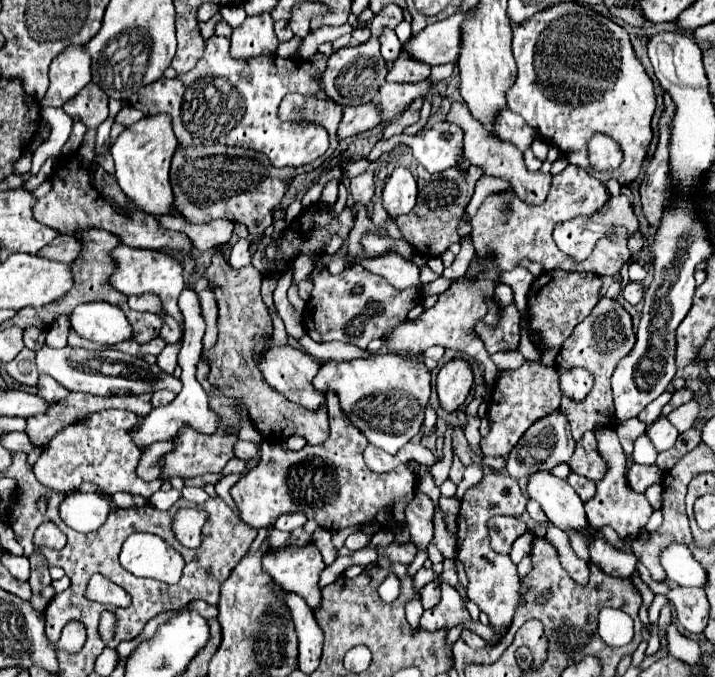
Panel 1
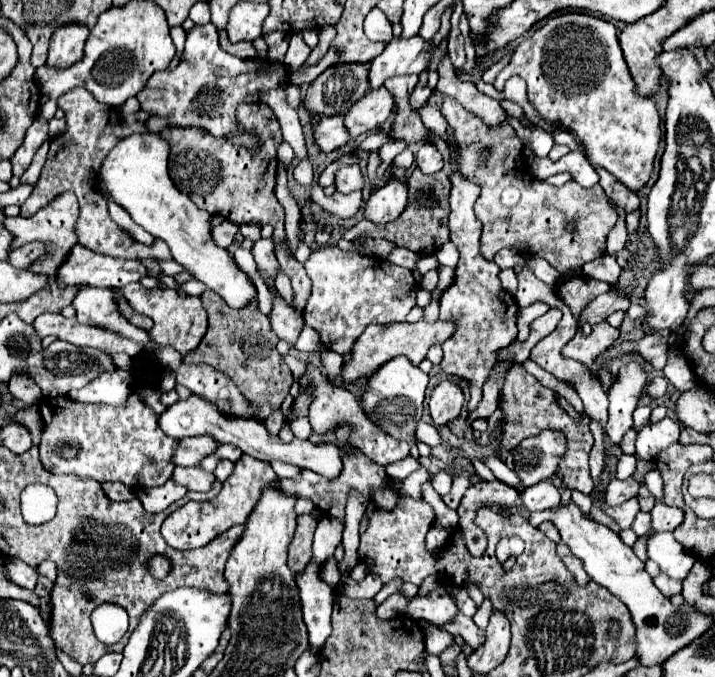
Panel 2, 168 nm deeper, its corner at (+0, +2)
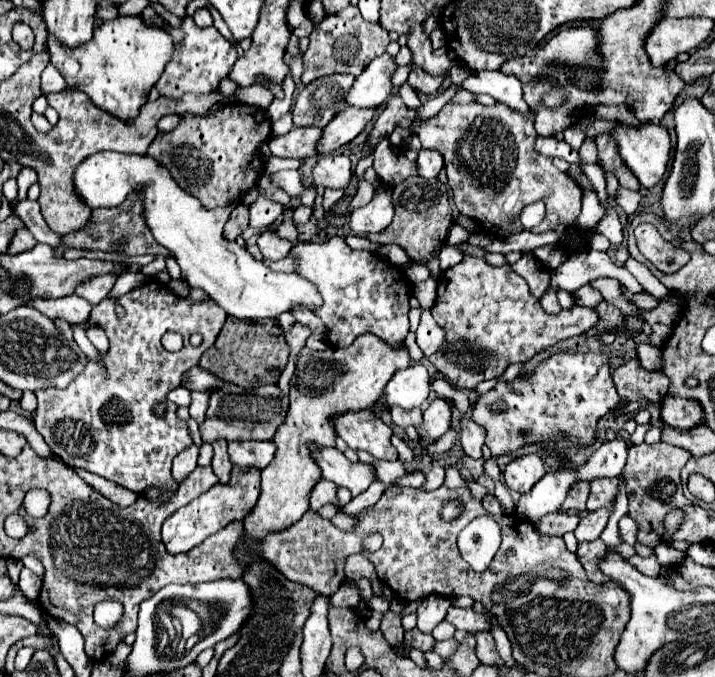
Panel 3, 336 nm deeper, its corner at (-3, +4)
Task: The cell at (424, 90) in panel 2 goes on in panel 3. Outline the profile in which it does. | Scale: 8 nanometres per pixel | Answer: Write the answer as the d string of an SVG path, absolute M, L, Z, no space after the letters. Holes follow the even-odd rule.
M411 66L407 82L409 82L411 88L415 88L415 90L427 94L427 96L433 96L439 90L439 86L443 84L443 78L441 76L433 76L433 74L425 72L419 66Z

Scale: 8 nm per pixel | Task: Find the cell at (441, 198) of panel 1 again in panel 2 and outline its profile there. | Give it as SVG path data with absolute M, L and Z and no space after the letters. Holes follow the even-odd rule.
M418 168L412 172L410 180L408 180L408 190L410 190L410 198L408 198L408 206L406 210L398 216L398 220L388 222L388 224L376 224L370 220L360 220L356 226L352 226L344 238L352 240L358 236L368 236L368 238L386 238L390 242L394 242L396 246L408 248L416 254L434 254L440 250L442 244L448 242L448 196L450 196L450 180L448 176L440 170L436 174L422 174Z

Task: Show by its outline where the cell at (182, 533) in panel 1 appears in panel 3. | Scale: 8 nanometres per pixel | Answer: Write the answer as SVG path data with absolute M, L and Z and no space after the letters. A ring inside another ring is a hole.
M237 472L231 474L229 484L215 484L207 492L203 492L199 498L177 510L173 516L169 516L163 522L163 544L169 554L189 552L197 544L201 544L211 534L219 532L233 520L243 520L255 506L259 498L259 472L249 472L245 476L237 476Z

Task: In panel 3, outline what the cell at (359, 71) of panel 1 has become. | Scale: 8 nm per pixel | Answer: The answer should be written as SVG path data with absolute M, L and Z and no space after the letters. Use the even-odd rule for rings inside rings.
M323 76L307 84L297 96L293 124L325 128L345 108L345 92L349 92L353 80L353 76Z

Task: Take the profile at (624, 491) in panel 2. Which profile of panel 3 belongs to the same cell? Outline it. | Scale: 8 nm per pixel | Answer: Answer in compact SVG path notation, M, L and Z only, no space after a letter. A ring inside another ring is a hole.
M601 508L601 510L597 510L597 512L593 512L593 514L587 514L585 518L581 518L579 526L577 526L575 532L573 532L575 538L577 538L579 542L597 540L599 534L603 532L603 528L605 528L611 512L613 512L611 508Z

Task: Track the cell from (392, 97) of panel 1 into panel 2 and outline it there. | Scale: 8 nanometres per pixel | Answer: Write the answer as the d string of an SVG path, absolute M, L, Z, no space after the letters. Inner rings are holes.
M384 88L370 90L346 114L346 126L352 138L380 128L394 110L394 96Z

